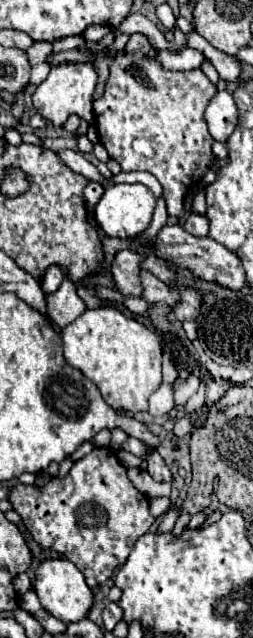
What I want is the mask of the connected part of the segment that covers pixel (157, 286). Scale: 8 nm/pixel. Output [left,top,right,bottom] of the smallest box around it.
[142,272,180,306]

